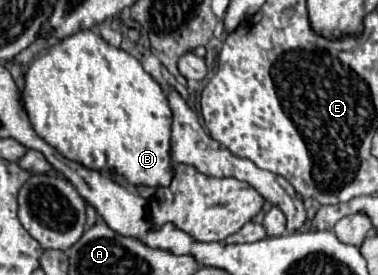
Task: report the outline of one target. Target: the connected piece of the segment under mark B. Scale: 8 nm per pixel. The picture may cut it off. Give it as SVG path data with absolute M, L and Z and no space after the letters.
M84 29L84 31L78 31L66 39L62 39L60 43L52 45L46 49L44 55L38 55L30 65L28 65L28 71L24 73L24 89L22 89L22 105L24 105L24 111L28 113L28 119L34 127L34 131L46 141L50 143L54 149L58 149L66 159L70 161L76 161L76 163L82 163L86 167L94 167L96 171L100 169L108 169L108 171L116 171L120 177L124 177L128 181L128 185L150 185L150 187L166 187L166 183L170 183L172 175L170 175L170 107L166 103L166 95L162 91L162 87L142 69L140 61L134 59L130 53L126 53L124 49L116 49L112 47L110 43L106 43L98 33L90 31L90 29Z

